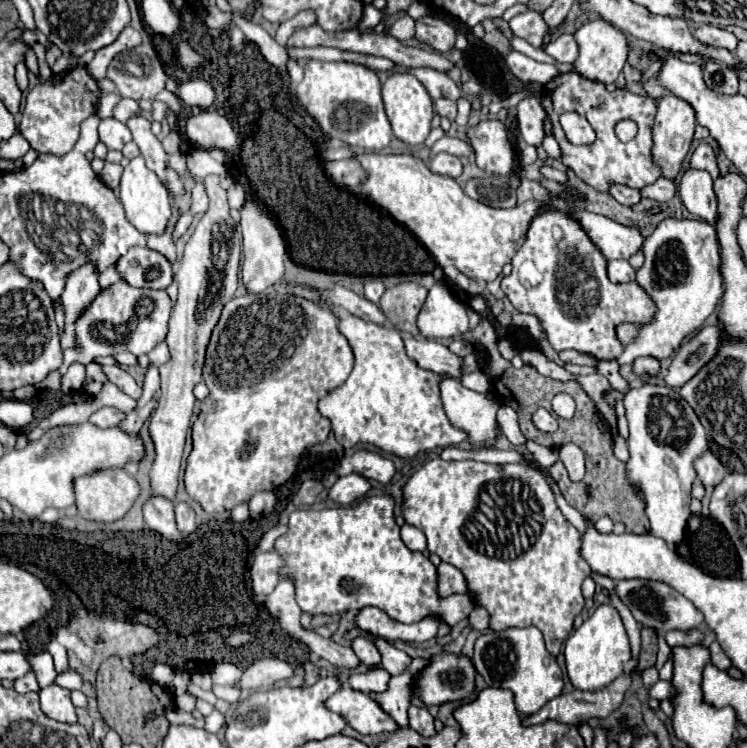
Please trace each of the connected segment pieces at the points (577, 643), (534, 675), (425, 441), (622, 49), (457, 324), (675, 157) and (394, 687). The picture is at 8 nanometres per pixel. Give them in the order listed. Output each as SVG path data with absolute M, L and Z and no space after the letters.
M602 604L594 610L594 614L574 630L564 646L566 670L576 690L600 690L608 686L612 680L624 674L624 666L632 660L630 640L624 630L622 618L612 604Z
M510 628L504 632L492 632L488 630L476 640L474 646L474 666L482 674L488 686L492 688L504 688L514 694L516 710L522 716L536 714L546 702L556 698L562 692L564 678L562 670L556 664L556 658L552 658L544 646L542 632L538 628Z
M346 314L346 318L340 318L340 332L348 338L356 364L348 380L320 400L320 412L330 418L336 440L344 448L364 442L388 454L412 458L422 450L446 448L466 440L466 434L456 430L444 414L440 402L440 380L444 374L434 374L414 364L406 356L396 328Z
M602 18L598 20L588 20L576 34L576 44L580 48L580 56L574 62L574 72L578 72L584 78L590 80L600 80L604 84L610 84L618 78L618 74L622 72L622 66L626 64L626 56L628 56L628 38L626 34L622 34L620 30L616 30L614 26L610 26L608 22L604 22Z
M434 284L420 310L418 328L426 338L458 338L468 332L466 308L444 284Z
M668 94L664 96L660 102L658 102L658 114L656 114L656 120L654 120L654 128L652 128L652 160L654 164L660 168L662 176L664 178L670 178L674 180L680 170L682 170L682 162L692 146L692 140L694 140L694 128L696 128L696 116L694 116L694 110L688 102Z
M414 658L410 668L400 674L400 676L392 676L388 690L382 694L370 694L370 698L374 698L394 720L400 728L408 728L408 706L412 700L412 686L416 676L422 672L422 668L428 664L426 658Z

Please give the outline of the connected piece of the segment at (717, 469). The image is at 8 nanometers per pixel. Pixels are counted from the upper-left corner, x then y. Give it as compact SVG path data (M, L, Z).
M706 450L706 452L696 460L694 468L696 468L696 474L698 474L698 478L702 480L702 484L708 486L708 488L714 488L714 486L720 484L720 480L724 480L724 476L726 476L724 464L722 464L716 456L712 456L710 450Z

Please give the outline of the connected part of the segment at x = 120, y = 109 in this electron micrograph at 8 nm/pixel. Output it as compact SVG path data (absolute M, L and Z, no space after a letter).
M122 98L120 104L116 104L114 114L118 114L118 120L120 120L120 122L126 122L126 120L130 120L132 116L140 114L140 106L138 106L138 102L132 100L132 98Z

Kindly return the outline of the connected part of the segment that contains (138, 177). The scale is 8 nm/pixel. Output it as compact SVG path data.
M142 156L132 158L130 164L124 168L124 174L122 174L122 180L120 180L120 202L124 206L126 220L136 230L140 230L144 236L164 234L164 230L168 226L168 220L172 216L172 212L170 212L170 208L172 208L170 206L170 196L168 196L168 190L160 184L158 176L152 170L146 168Z

